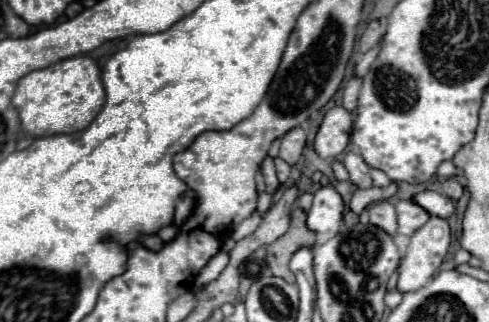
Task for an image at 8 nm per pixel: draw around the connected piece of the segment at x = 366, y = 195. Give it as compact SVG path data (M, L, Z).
M392 182L392 184L384 186L384 188L370 186L366 190L356 190L352 200L350 200L350 210L356 212L356 214L362 214L370 204L382 202L382 200L390 200L396 192L398 192L398 184L396 182Z

